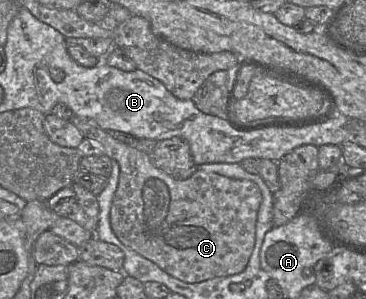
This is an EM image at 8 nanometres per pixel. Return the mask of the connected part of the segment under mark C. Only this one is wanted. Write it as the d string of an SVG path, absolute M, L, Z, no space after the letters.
M74 114L70 118L70 122L81 131L84 138L99 142L104 148L104 154L109 158L116 160L120 166L118 187L114 194L110 209L110 224L116 237L127 248L149 259L172 277L175 277L176 279L186 283L198 283L215 277L236 275L245 270L254 250L257 216L263 200L262 192L256 183L246 179L232 179L217 173L204 172L199 170L194 172L190 177L186 179L177 180L164 173L162 170L158 169L153 164L150 156L147 153L135 148L134 146L122 143L113 138L106 130L102 129L94 119Z

